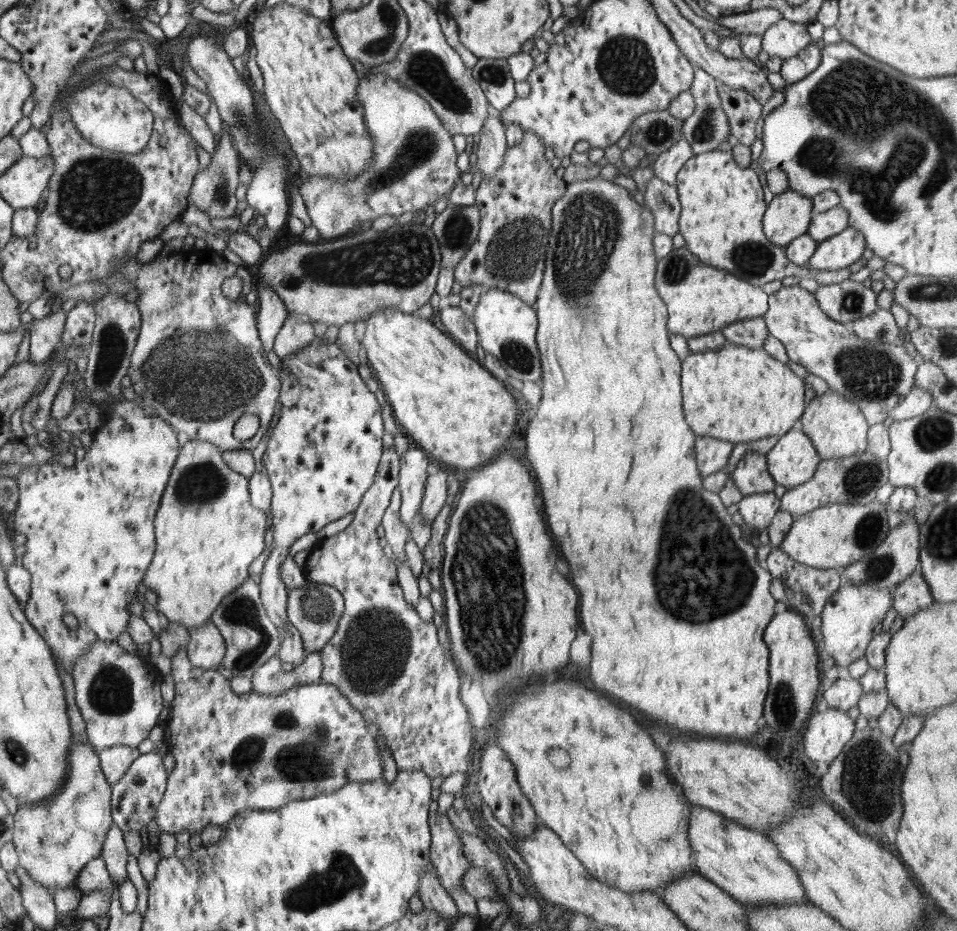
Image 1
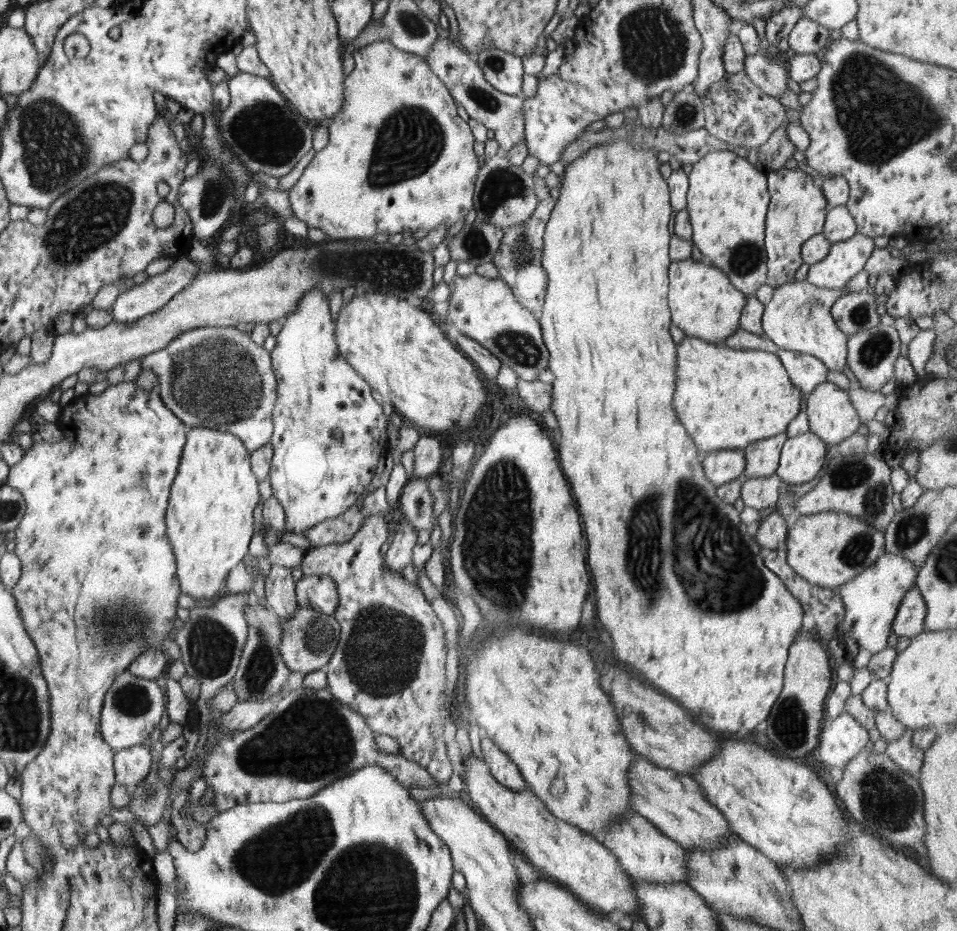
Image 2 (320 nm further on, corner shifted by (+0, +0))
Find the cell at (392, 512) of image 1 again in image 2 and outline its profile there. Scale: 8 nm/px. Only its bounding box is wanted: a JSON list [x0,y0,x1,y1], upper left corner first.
[408,432,443,480]

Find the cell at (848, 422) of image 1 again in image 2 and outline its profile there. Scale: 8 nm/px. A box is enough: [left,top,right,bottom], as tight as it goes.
[806,381,864,446]

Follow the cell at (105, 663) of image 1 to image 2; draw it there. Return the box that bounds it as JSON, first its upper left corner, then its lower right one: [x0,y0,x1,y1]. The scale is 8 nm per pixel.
[101,670,164,750]

